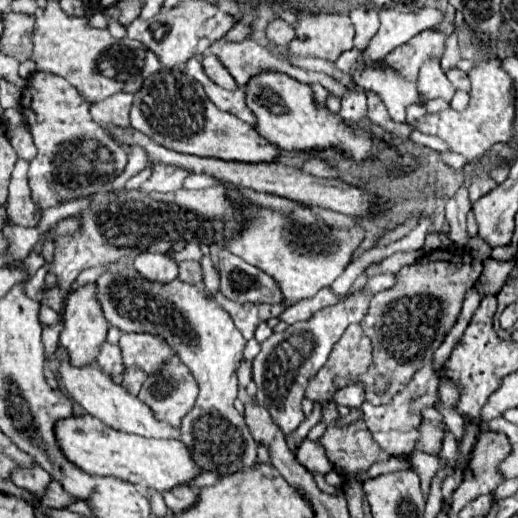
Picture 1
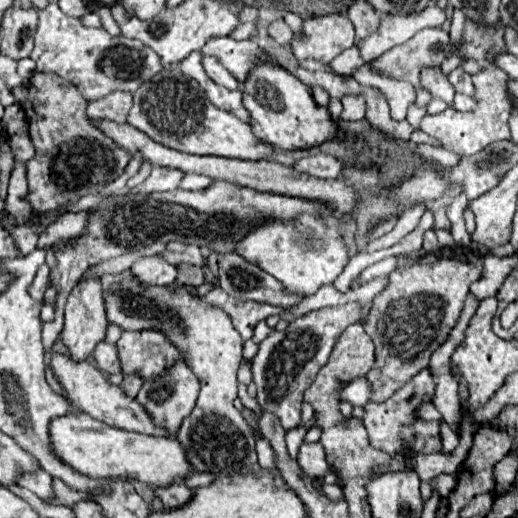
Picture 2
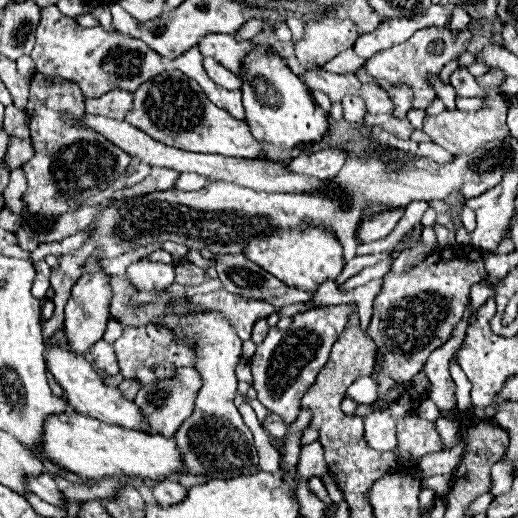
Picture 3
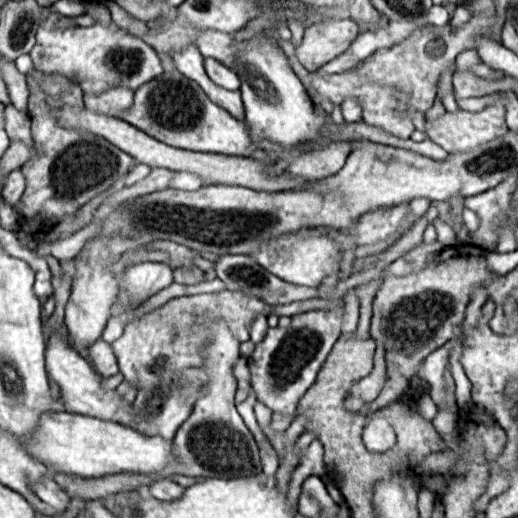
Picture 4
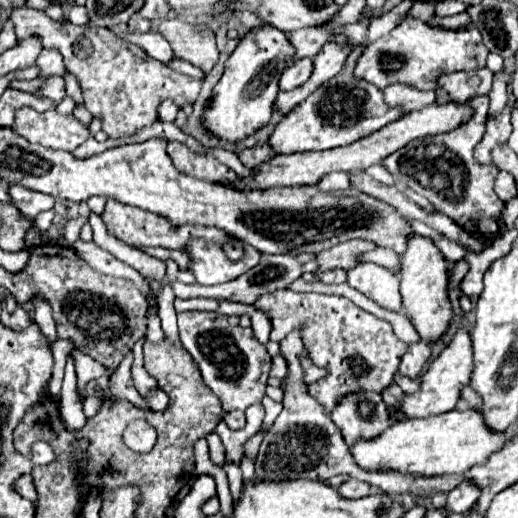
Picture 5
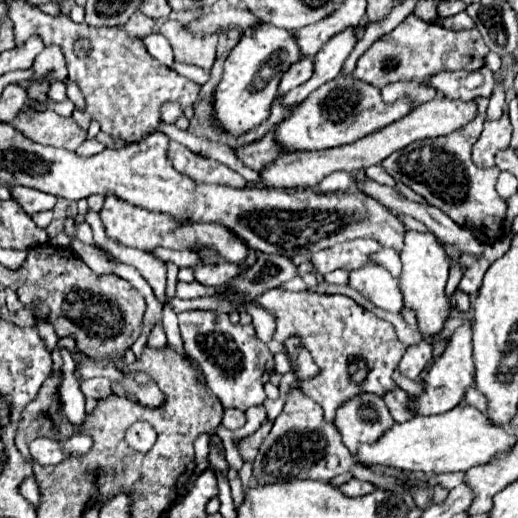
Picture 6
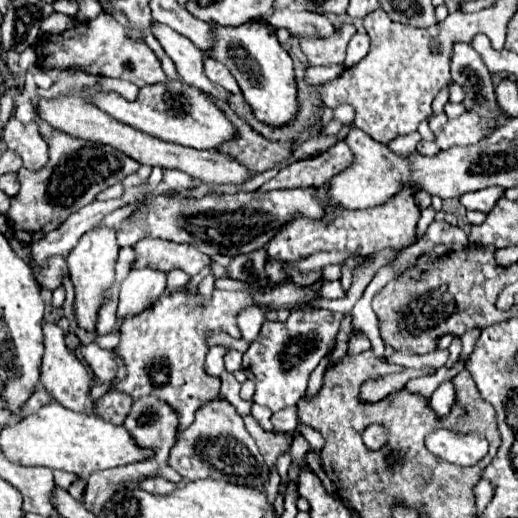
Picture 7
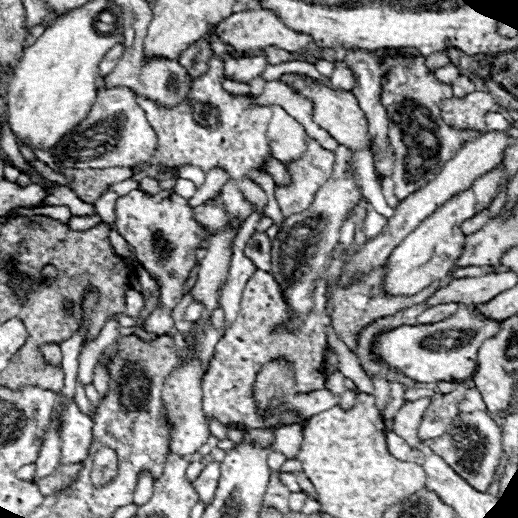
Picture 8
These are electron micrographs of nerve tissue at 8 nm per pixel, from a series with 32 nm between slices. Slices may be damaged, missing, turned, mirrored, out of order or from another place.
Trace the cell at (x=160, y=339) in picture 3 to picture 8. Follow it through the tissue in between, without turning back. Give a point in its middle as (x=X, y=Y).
(x=211, y=129)

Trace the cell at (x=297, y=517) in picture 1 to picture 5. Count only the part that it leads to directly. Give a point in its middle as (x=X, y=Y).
(x=307, y=517)

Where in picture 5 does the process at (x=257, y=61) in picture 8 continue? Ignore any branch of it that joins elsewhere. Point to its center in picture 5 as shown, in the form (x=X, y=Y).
(x=417, y=354)

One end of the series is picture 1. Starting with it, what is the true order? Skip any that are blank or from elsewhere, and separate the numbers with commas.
1, 2, 3, 4, 5, 6, 7, 8

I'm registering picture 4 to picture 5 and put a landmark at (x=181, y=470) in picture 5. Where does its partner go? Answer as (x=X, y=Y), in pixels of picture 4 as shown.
(x=336, y=470)

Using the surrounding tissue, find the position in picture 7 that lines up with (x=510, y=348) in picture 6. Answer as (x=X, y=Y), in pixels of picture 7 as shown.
(x=7, y=348)

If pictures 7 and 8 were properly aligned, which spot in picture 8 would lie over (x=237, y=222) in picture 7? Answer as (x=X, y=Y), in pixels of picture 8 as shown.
(x=302, y=257)

